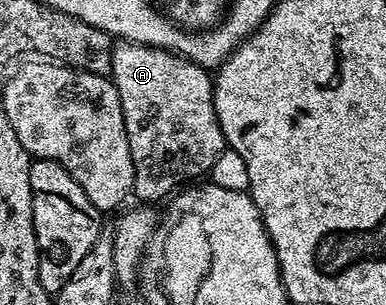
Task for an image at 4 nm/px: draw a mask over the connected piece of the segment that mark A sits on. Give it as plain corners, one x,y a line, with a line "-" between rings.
118,40
111,47
110,53
112,66
109,77
120,94
120,110
124,114
128,146
132,150
132,196
143,205
154,206
157,200
165,201
175,190
205,177
212,162
216,162
216,158
220,158
222,151
228,147
214,105
214,81
207,69
167,48
153,48
147,44
133,44
131,40

